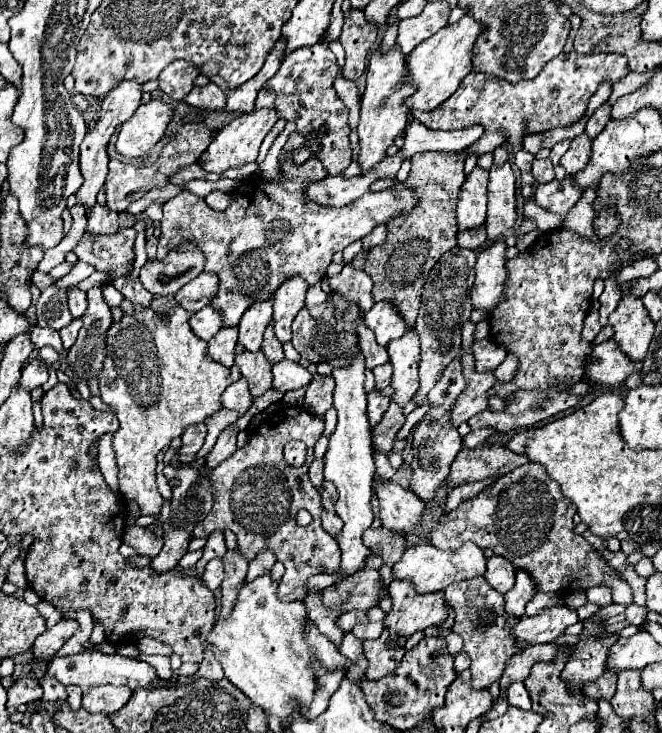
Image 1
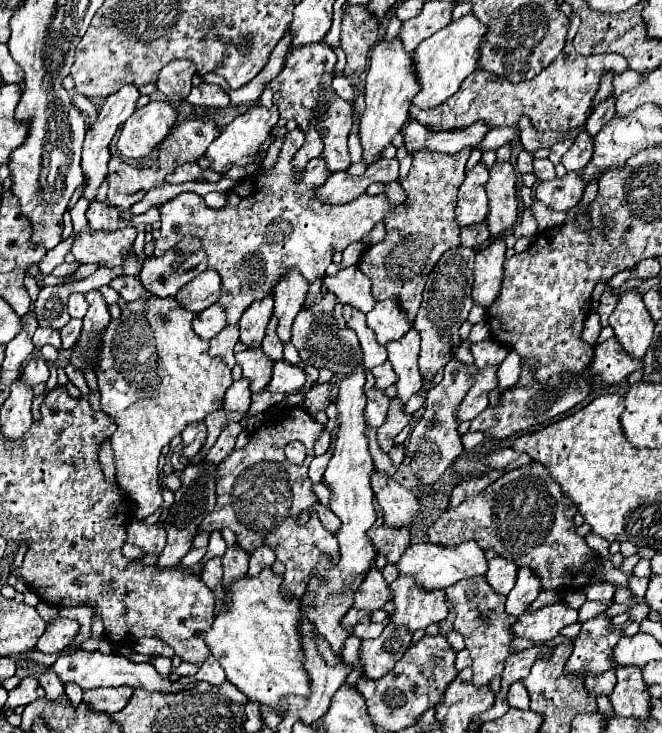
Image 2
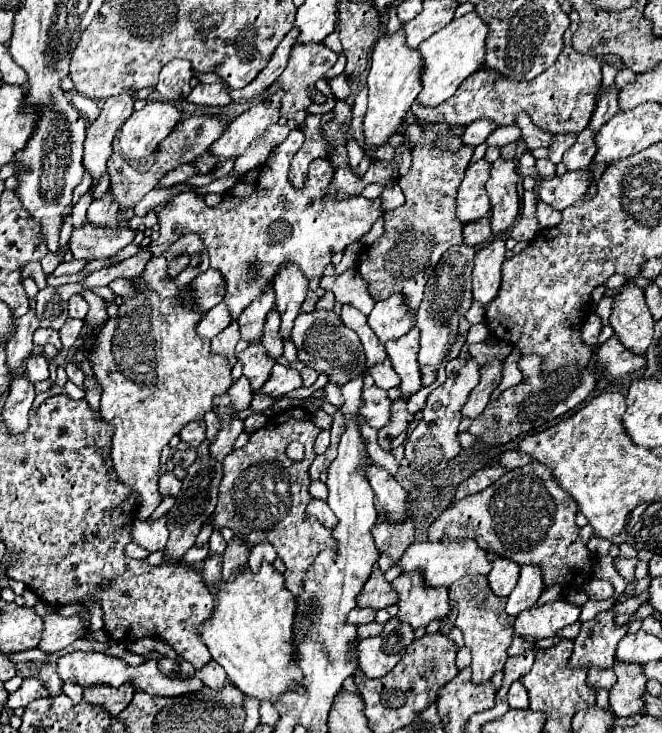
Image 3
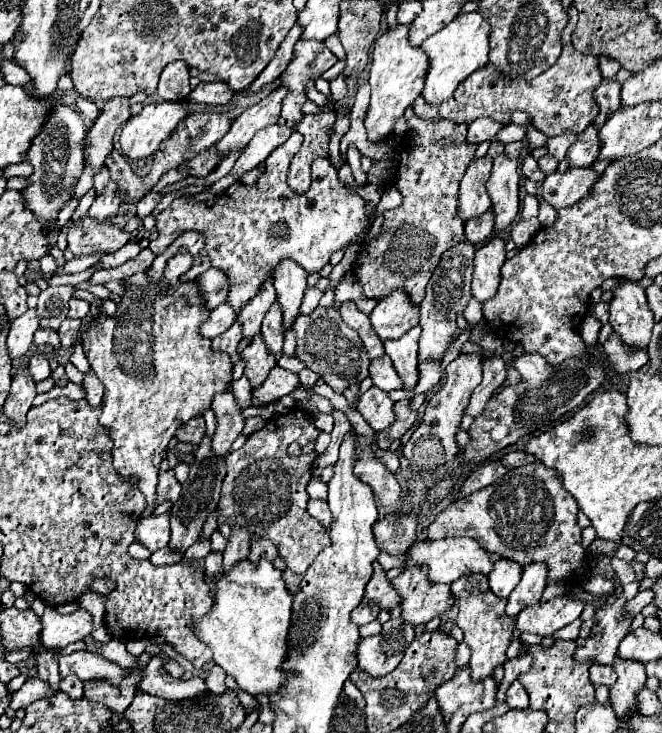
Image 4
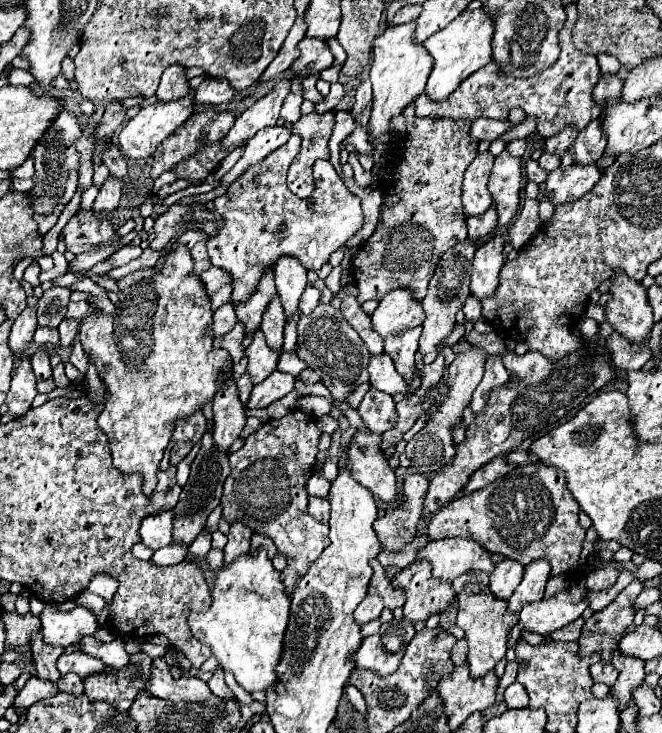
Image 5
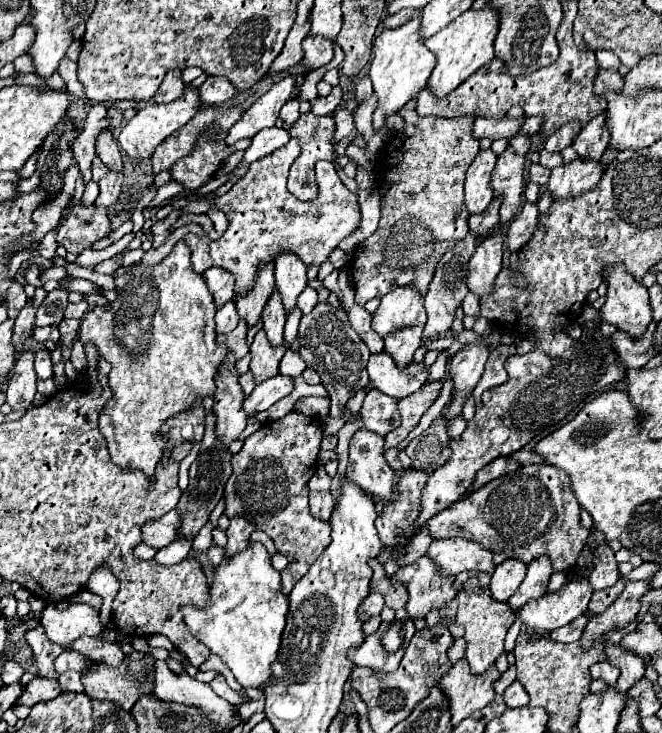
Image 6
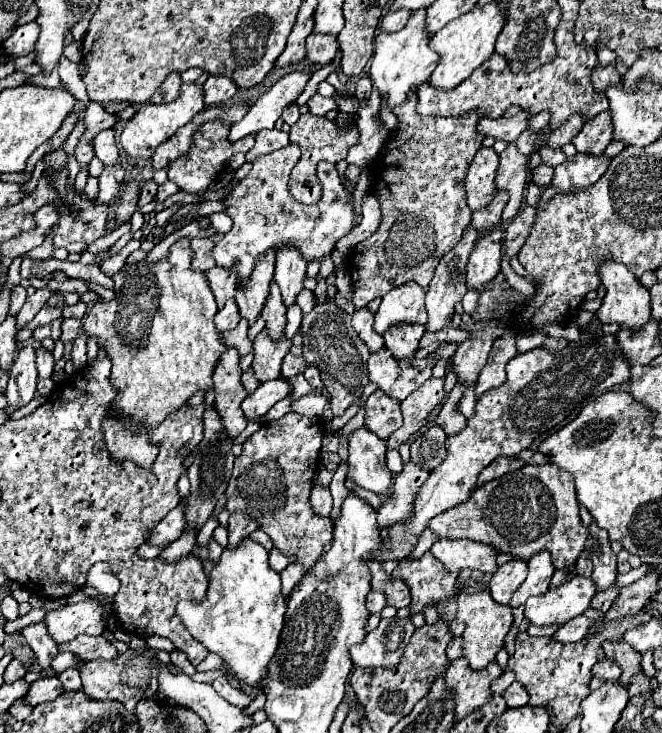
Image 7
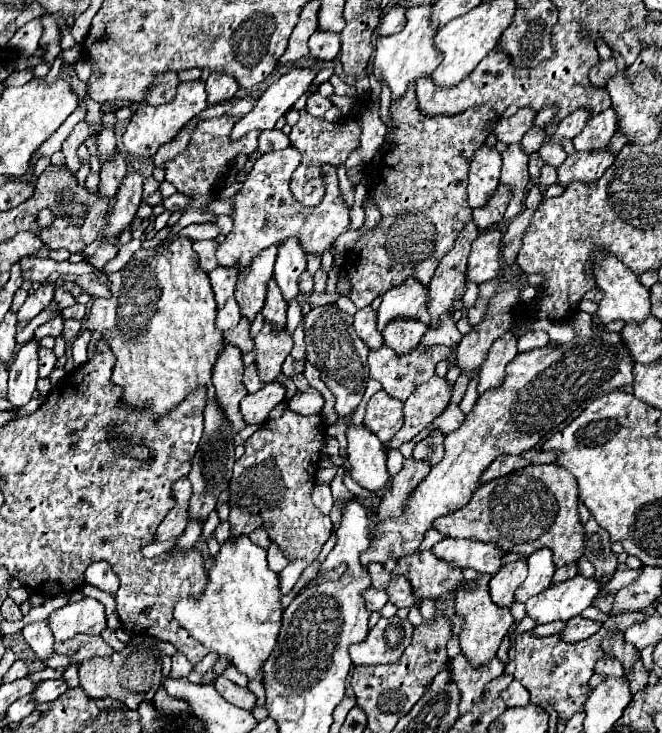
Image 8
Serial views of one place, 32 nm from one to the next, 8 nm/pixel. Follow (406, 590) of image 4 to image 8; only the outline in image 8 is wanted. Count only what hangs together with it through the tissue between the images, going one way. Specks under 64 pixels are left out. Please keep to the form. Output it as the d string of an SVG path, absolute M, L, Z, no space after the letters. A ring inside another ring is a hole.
M430 550L400 558L392 574L408 578L418 608L428 598L438 600L456 590L462 578L462 570L448 568L448 564L444 564L444 560L436 560Z

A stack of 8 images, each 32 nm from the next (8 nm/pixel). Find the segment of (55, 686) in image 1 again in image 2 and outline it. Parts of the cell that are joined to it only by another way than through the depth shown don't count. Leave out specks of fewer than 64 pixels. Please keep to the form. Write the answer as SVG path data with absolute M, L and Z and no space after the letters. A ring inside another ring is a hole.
M46 670L46 672L40 676L40 684L42 684L42 688L46 690L46 698L48 698L48 700L64 698L64 696L66 696L64 684L60 684L60 680L58 680L58 676L56 676L54 672L48 672L48 670Z

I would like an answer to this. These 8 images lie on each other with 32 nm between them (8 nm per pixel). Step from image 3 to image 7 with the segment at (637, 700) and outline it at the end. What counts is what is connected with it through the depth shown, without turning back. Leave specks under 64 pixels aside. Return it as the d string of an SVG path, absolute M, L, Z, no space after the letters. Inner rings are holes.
M604 642L602 644L604 652L606 652L606 658L616 662L620 668L622 668L622 676L620 676L620 686L628 688L628 684L632 684L634 676L638 676L642 672L640 668L640 662L642 662L642 656L632 652L632 648L628 648L628 644L622 644L622 642Z

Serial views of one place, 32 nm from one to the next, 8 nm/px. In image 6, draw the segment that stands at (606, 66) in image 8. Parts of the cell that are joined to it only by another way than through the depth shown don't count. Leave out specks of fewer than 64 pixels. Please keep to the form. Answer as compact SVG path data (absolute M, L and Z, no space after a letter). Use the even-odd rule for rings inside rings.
M600 70L600 76L596 76L594 94L598 98L606 98L608 92L620 92L624 78L614 70Z

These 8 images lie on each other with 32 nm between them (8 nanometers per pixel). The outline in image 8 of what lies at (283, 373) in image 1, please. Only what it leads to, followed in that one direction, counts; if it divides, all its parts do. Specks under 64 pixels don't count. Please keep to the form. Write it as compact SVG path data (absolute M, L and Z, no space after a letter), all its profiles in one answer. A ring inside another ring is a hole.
M266 382L258 392L248 394L240 402L240 412L246 424L264 424L268 412L286 398L286 386L282 382Z

